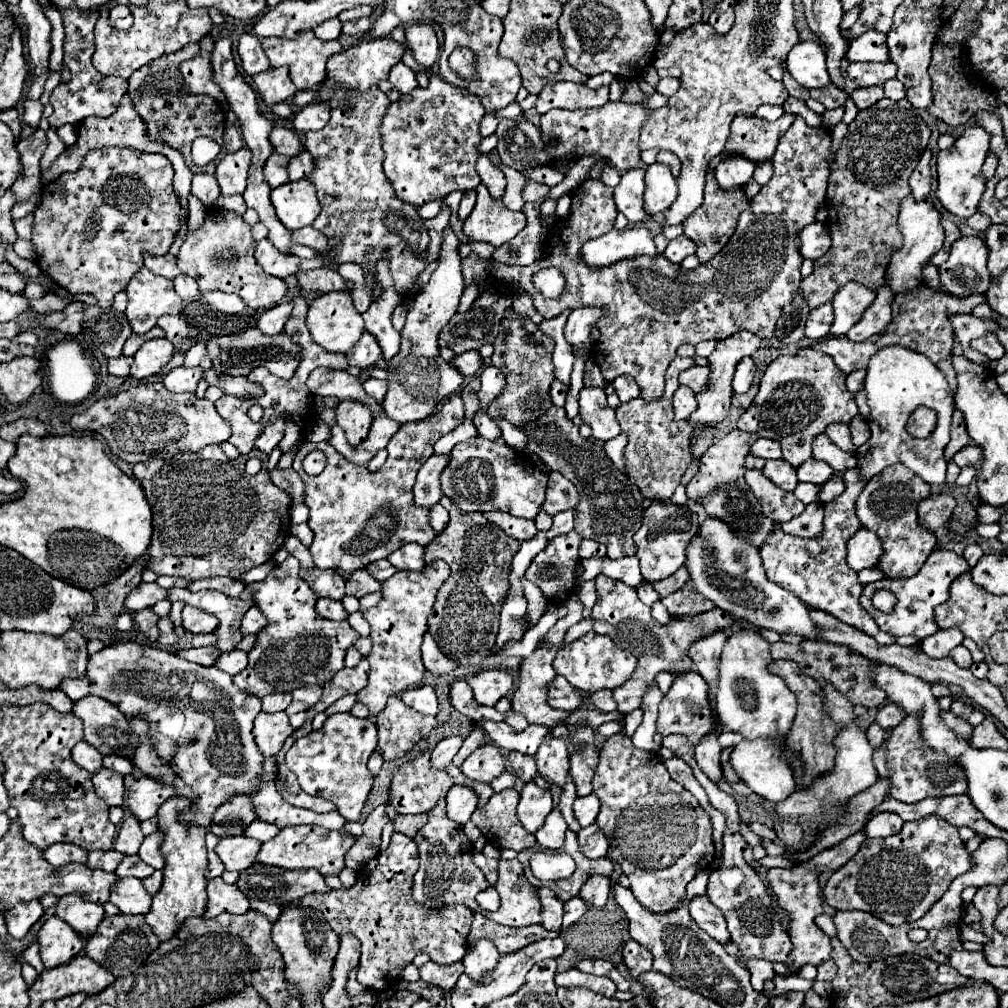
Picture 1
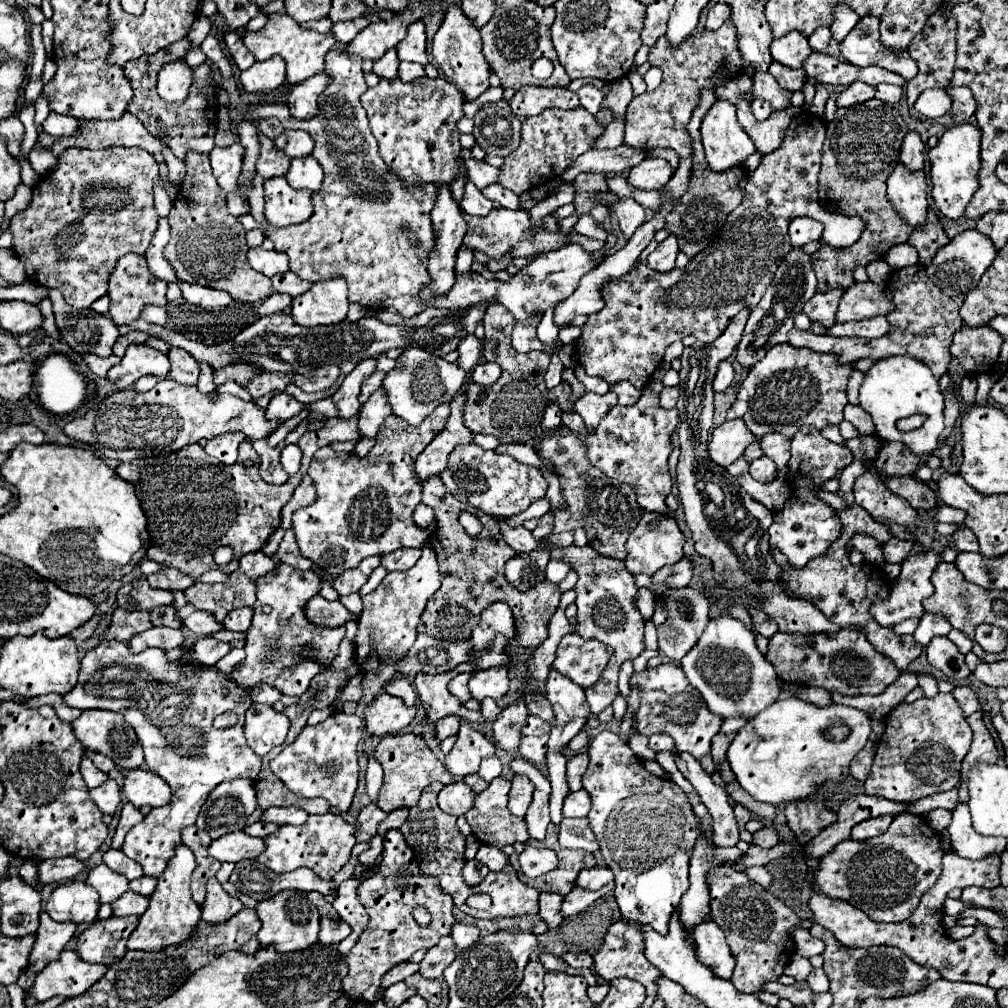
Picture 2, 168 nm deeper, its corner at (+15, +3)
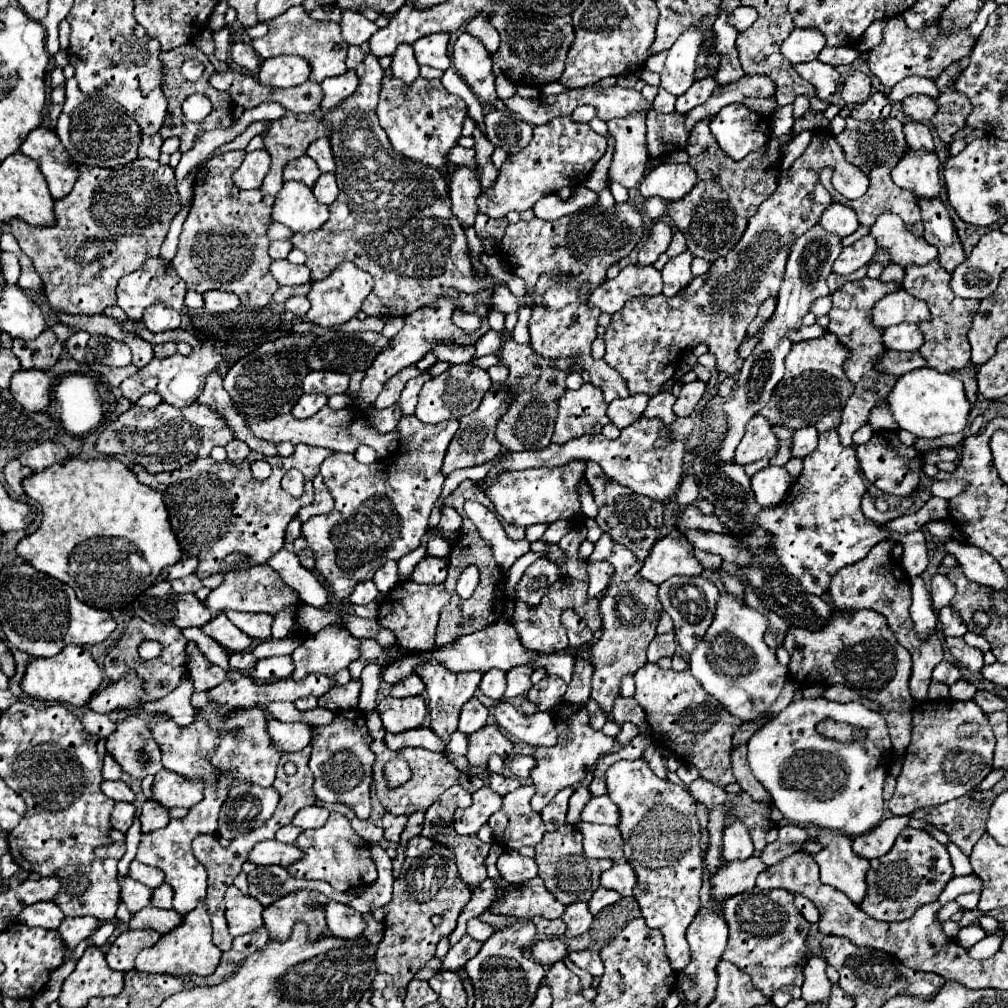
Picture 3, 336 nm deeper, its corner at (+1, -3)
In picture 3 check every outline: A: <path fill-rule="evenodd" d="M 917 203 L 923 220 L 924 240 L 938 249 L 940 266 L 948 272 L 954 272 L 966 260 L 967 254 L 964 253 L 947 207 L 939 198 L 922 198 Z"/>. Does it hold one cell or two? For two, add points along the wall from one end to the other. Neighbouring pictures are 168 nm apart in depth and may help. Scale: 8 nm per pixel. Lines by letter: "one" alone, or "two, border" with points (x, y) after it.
A: one

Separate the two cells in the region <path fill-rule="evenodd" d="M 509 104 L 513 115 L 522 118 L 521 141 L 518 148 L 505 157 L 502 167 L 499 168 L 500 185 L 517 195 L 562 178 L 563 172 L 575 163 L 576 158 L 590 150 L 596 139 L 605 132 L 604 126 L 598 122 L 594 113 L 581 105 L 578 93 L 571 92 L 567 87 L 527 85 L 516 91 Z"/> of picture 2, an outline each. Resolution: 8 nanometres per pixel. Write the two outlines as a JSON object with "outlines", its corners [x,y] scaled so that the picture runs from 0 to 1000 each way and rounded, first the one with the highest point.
{"outlines":[[[[523,84],[512,90],[510,97],[506,100],[509,114],[517,117],[531,115],[537,113],[544,107],[554,107],[558,109],[568,109],[575,105],[575,98],[573,92],[566,91],[563,86],[557,85],[543,85],[543,84]]],[[[575,104],[568,109],[544,107],[531,115],[518,117],[517,140],[505,155],[502,155],[496,169],[496,184],[515,193],[527,187],[543,184],[547,179],[558,177],[571,157],[587,147],[592,137],[600,131],[593,117]]]]}

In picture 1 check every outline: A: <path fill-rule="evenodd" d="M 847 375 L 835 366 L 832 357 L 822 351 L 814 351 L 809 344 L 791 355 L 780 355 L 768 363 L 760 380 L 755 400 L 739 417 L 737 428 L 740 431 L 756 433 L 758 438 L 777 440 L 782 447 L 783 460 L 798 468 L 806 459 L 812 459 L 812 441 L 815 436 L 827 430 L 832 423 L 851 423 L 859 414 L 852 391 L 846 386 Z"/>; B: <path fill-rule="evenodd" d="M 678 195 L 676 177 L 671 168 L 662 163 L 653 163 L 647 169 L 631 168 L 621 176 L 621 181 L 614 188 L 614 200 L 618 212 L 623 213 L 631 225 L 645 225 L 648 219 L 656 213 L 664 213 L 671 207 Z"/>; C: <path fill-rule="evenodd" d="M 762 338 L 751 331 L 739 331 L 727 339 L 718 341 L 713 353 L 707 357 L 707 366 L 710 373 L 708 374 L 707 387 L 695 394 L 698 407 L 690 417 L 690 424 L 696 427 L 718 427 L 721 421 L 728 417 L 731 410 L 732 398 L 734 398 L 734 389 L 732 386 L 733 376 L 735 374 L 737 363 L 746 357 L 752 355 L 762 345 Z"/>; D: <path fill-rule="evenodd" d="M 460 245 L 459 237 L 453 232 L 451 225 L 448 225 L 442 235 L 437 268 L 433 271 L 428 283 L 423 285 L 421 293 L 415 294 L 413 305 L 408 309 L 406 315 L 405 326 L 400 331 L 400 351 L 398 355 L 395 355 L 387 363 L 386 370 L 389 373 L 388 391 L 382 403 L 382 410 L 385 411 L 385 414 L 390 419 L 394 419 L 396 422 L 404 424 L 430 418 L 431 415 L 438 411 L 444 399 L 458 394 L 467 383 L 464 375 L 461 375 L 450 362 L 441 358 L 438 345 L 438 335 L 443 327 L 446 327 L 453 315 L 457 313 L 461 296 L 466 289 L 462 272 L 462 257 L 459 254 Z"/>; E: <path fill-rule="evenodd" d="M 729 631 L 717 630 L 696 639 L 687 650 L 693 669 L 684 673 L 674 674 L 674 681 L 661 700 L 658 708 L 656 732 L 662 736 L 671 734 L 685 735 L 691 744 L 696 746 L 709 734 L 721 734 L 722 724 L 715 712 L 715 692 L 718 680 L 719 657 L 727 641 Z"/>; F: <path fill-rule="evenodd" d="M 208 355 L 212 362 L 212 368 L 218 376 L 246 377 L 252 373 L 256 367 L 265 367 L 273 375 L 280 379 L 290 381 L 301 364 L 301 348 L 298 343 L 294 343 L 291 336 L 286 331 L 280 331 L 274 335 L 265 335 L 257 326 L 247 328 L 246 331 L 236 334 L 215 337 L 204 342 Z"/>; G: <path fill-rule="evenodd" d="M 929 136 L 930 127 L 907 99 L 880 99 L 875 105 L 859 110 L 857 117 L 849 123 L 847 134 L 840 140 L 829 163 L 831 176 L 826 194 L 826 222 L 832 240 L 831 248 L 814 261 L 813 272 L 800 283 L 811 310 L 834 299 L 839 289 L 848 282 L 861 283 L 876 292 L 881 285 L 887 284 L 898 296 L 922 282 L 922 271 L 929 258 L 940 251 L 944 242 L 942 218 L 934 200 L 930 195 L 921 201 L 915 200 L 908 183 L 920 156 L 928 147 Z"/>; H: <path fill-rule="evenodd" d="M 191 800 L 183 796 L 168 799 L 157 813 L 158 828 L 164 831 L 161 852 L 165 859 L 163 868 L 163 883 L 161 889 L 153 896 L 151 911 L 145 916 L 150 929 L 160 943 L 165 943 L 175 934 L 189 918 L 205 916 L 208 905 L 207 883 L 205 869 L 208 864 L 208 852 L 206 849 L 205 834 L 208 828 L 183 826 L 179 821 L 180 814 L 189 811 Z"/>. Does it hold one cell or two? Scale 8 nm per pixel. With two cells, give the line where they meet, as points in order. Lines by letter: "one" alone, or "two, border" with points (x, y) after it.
A: one
B: two, border (646, 169), (643, 177), (643, 206), (650, 216)
C: one
D: one
E: two, border (693, 669), (707, 683), (709, 699), (714, 705)
F: one
G: two, border (911, 194), (899, 205), (897, 224), (903, 237), (903, 244), (886, 265), (886, 283)
H: one

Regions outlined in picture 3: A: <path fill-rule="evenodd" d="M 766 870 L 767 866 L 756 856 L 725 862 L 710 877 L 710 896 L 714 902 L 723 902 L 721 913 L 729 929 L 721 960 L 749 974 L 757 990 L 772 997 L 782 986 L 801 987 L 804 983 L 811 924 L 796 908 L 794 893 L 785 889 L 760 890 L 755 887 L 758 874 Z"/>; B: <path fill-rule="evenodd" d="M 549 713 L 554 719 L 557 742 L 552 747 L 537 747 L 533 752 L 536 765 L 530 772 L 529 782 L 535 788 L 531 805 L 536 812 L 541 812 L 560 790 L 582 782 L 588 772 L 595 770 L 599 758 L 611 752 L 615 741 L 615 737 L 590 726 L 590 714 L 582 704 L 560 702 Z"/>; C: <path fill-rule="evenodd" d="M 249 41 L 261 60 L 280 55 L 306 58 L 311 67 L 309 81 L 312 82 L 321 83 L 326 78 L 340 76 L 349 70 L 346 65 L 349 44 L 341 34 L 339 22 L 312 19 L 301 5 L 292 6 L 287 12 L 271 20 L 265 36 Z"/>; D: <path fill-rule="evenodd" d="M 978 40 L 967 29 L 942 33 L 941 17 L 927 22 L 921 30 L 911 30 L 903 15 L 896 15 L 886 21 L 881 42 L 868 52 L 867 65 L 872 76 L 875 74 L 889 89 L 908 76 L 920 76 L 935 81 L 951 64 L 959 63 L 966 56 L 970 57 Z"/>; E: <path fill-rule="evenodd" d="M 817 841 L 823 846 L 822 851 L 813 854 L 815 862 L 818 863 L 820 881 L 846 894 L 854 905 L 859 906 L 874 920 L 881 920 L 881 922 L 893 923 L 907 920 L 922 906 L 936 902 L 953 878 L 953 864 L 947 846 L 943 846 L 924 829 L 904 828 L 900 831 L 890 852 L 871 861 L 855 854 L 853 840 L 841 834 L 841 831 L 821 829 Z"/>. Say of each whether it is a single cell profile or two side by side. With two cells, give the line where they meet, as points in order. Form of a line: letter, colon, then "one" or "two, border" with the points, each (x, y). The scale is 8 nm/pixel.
A: two, border (754, 888), (731, 895), (723, 903)
B: one
C: one
D: one
E: two, border (870, 861), (870, 867), (866, 874), (866, 892), (859, 906)

